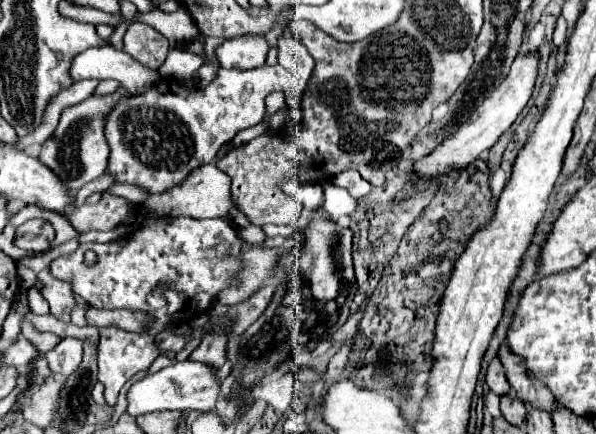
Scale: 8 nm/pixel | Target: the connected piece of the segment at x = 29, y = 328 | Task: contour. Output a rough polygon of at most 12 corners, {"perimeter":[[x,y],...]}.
{"perimeter":[[23,320],[21,332],[41,354],[55,348],[55,334],[35,330]]}

